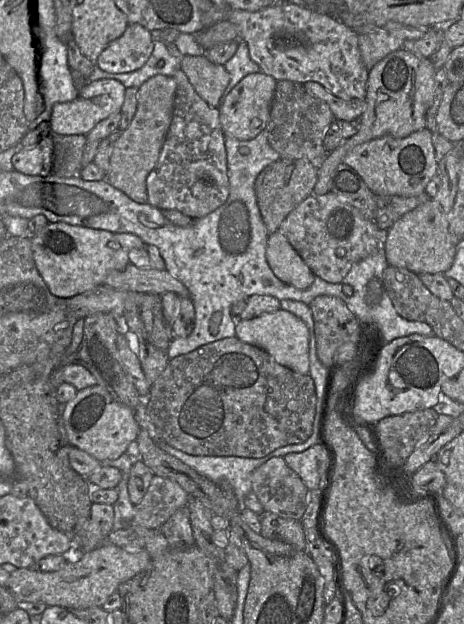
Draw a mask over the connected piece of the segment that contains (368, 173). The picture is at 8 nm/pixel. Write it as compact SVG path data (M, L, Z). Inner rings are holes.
M429 129L413 132L405 138L382 136L355 146L343 159L377 196L419 196L430 180L438 175L438 161Z

